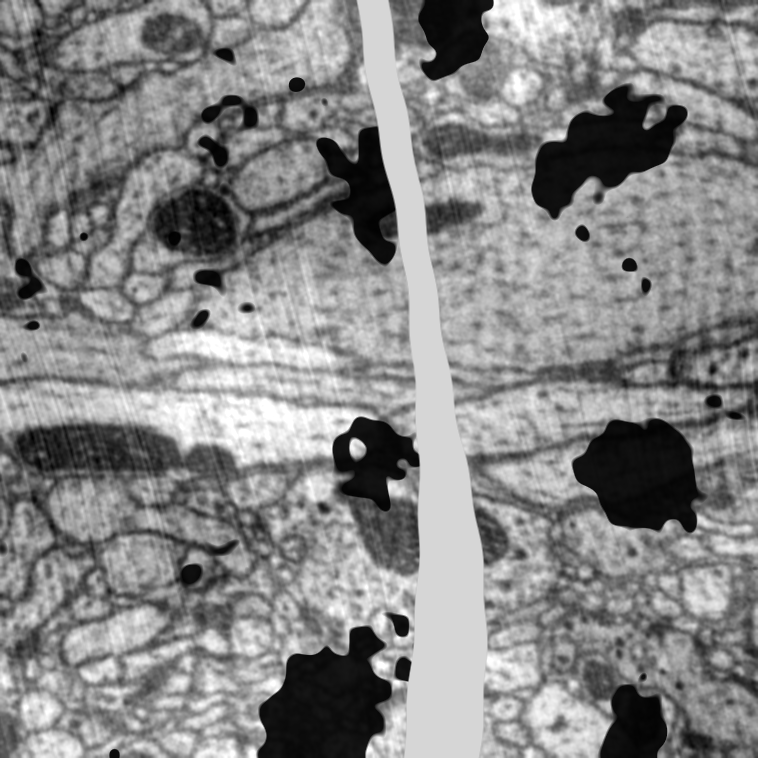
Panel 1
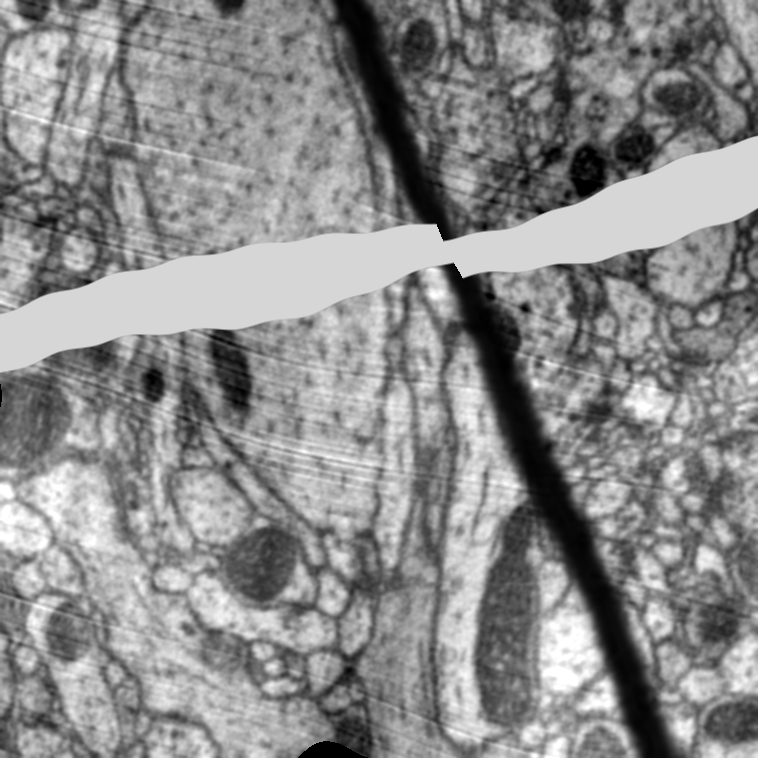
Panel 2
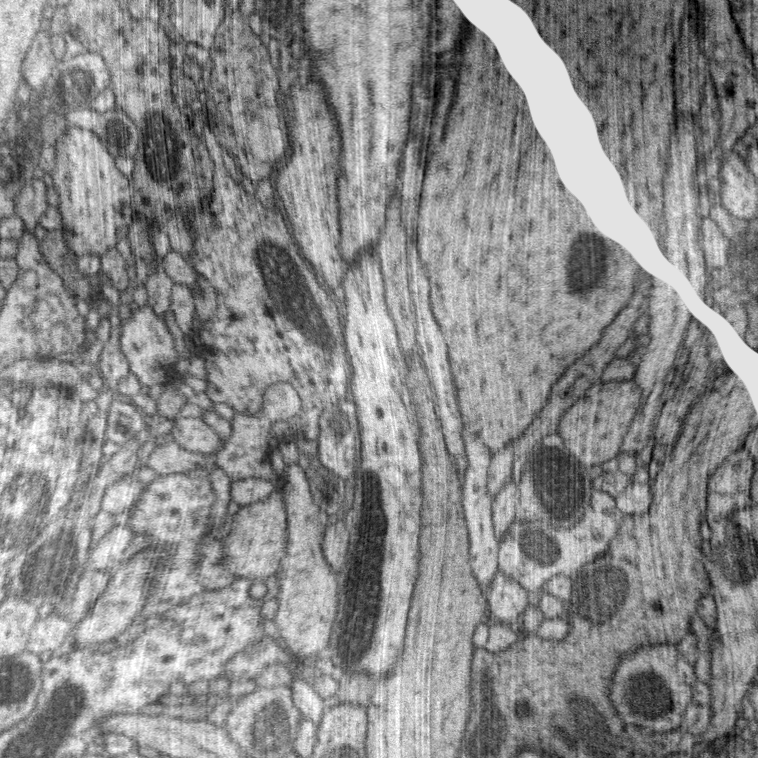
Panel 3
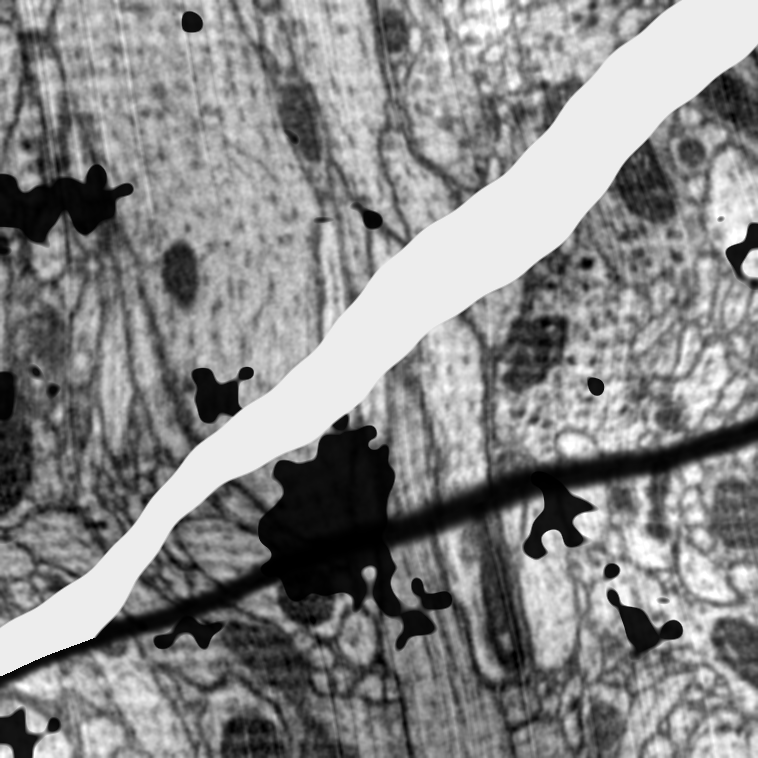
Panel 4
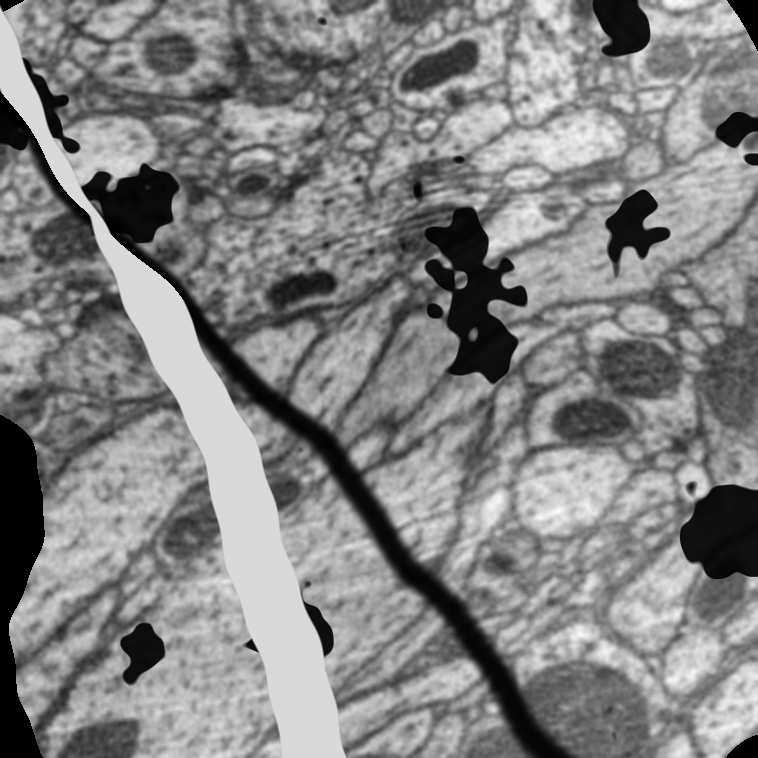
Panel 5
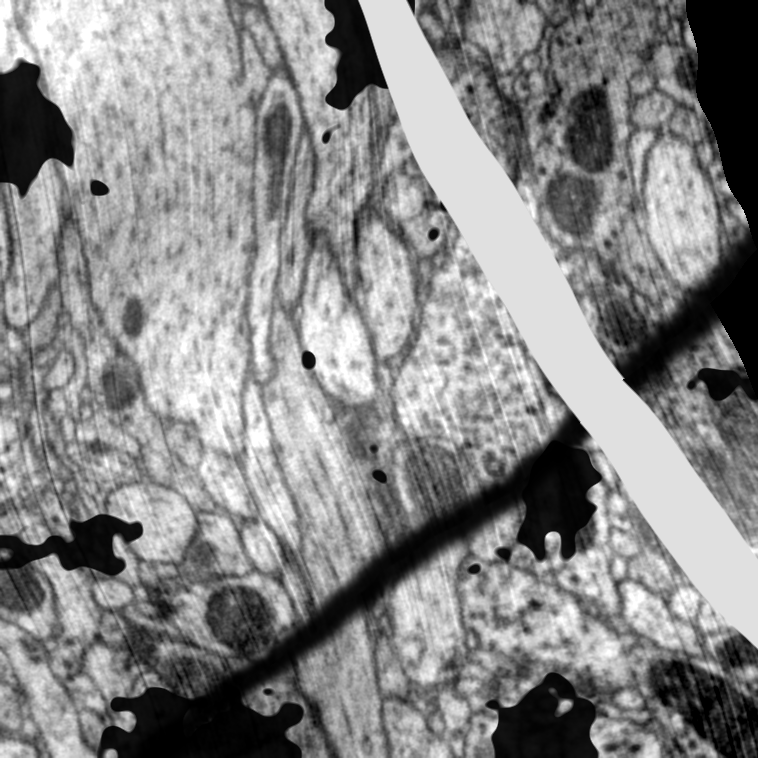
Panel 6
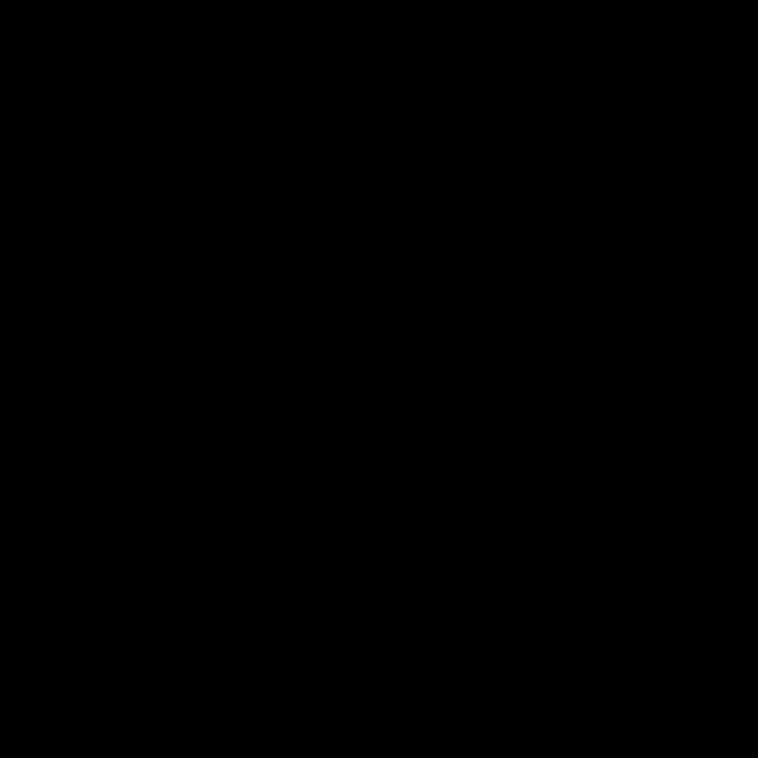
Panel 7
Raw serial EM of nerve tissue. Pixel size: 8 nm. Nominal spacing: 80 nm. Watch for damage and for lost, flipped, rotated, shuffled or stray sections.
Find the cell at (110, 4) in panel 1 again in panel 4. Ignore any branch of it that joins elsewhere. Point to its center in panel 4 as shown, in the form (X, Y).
(88, 683)

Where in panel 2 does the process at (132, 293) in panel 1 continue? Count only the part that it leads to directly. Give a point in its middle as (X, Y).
(334, 598)

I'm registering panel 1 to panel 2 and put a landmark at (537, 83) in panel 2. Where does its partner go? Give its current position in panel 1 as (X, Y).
(668, 599)

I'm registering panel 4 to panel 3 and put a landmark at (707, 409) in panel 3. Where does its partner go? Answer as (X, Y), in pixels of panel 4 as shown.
(76, 528)

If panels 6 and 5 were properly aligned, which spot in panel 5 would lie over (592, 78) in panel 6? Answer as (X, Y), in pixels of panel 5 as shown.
(21, 248)

